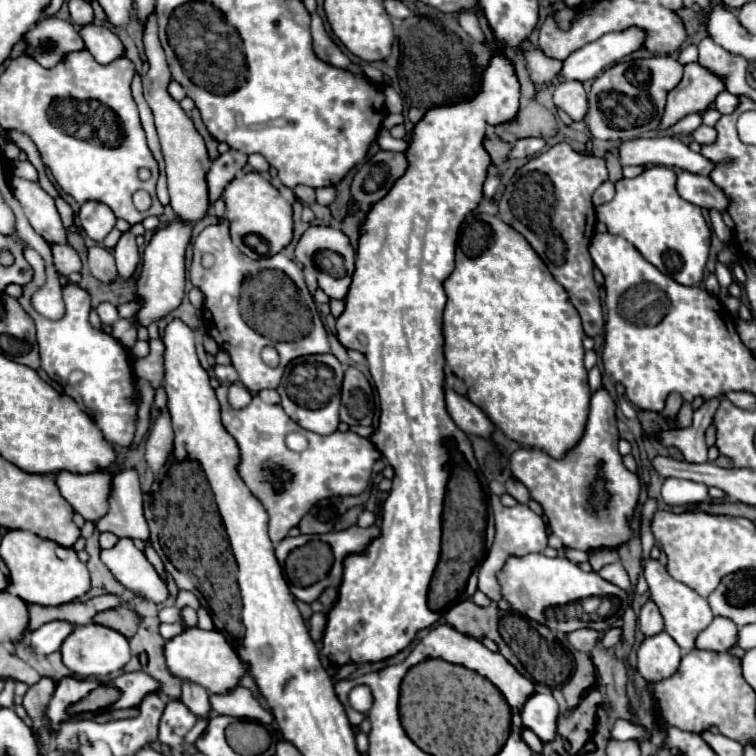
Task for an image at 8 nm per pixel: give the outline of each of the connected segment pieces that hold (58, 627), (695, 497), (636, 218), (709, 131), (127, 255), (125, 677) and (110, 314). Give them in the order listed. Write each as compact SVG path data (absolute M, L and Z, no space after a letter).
M49 622L47 626L41 626L29 634L29 648L41 656L57 652L71 630L73 626L67 622Z
M667 478L663 482L663 502L669 506L677 504L701 504L707 498L707 486L691 480L679 480L679 478Z
M651 166L631 180L615 182L615 198L597 208L597 220L607 226L609 234L631 242L665 276L685 286L697 286L703 280L711 230L701 208L679 196L675 178L677 174L671 168Z
M699 126L695 132L693 132L693 138L699 142L699 144L713 144L717 140L717 130L711 128L711 126Z
M141 224L131 226L129 232L125 232L119 240L119 244L113 250L115 262L117 262L117 280L129 280L135 274L135 268L139 264L139 250L135 244L135 236L143 234L145 228Z
M131 672L131 674L121 674L115 680L107 682L111 688L117 688L121 692L119 700L113 702L111 708L133 708L139 704L139 698L149 692L157 692L159 684L145 672Z
M103 302L103 304L99 304L99 306L97 306L97 314L101 316L101 320L103 320L105 324L113 324L113 322L119 318L119 314L117 314L117 308L115 308L115 306L111 306L109 302Z

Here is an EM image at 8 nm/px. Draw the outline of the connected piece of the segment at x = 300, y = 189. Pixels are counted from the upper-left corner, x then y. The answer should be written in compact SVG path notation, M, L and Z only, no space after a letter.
M295 186L295 188L293 188L293 194L295 194L301 202L305 202L305 204L313 204L313 202L315 202L315 190L309 188L309 186Z

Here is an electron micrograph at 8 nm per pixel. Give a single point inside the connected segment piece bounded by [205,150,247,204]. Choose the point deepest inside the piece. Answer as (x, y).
(223, 170)

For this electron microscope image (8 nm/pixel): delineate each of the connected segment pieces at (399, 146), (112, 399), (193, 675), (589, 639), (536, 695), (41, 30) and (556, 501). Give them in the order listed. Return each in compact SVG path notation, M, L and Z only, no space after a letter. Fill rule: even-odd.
M386 129L380 130L376 141L380 149L385 151L403 152L407 148L407 140L393 138Z
M27 250L25 256L33 266L35 274L33 280L23 286L23 294L17 300L25 308L25 312L35 320L41 368L47 372L51 380L55 380L63 387L66 395L91 416L91 420L109 444L127 448L133 442L135 434L135 422L131 422L131 418L135 418L137 406L131 406L131 402L127 402L127 398L131 398L131 370L127 366L125 346L121 342L115 342L111 334L93 330L93 326L89 324L91 296L79 284L69 284L67 288L63 288L67 312L61 320L53 322L39 316L31 306L31 294L43 286L45 266L37 252Z
M185 628L181 634L165 642L163 652L165 664L173 676L183 682L195 682L209 694L225 694L231 686L237 686L239 678L245 674L245 666L235 654L235 648L217 630L207 632L201 628Z
M583 628L583 630L575 630L575 632L567 634L567 640L569 640L571 648L575 648L579 652L589 652L599 640L599 632Z
M537 688L525 702L523 710L521 710L521 718L523 724L527 728L531 728L541 742L549 742L551 738L555 738L555 722L557 722L557 702L551 696L549 690Z
M57 16L41 18L25 34L25 40L29 40L29 48L25 52L37 58L37 62L45 68L53 68L69 52L85 48L77 28Z
M597 390L591 398L591 410L589 410L585 432L583 432L581 440L571 450L565 452L563 458L559 458L559 460L551 458L547 452L539 450L539 448L519 448L511 454L509 466L511 466L513 478L517 478L529 490L531 498L541 504L553 534L557 538L561 538L561 542L569 548L577 548L577 550L585 550L585 552L591 552L591 550L597 550L597 548L619 548L619 546L623 546L623 544L627 544L629 540L635 538L631 520L635 518L635 512L637 512L641 480L635 472L629 472L623 466L621 454L617 450L617 440L619 440L619 432L617 432L617 426L615 426L615 402L605 390ZM597 462L603 462L601 470L597 468ZM599 476L603 476L607 480L607 490L611 492L611 502L609 502L609 508L595 512L589 504L589 496L591 496L589 488L595 482L595 478L599 478Z

